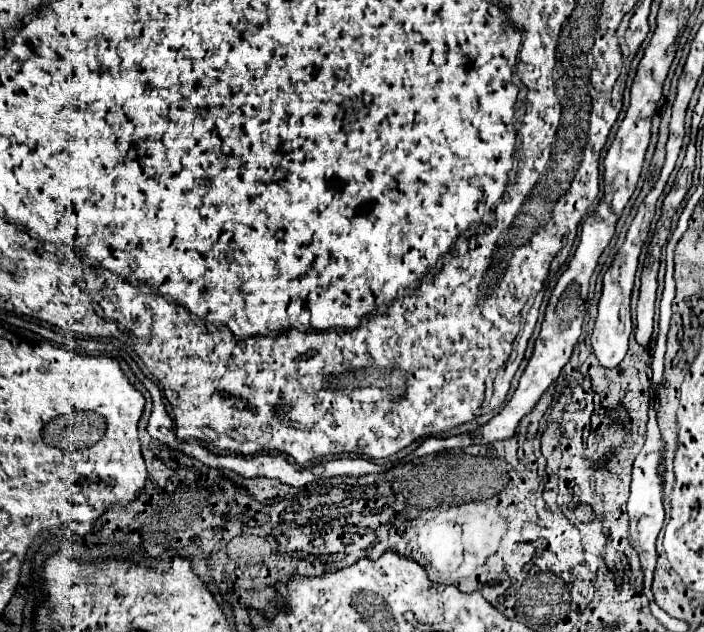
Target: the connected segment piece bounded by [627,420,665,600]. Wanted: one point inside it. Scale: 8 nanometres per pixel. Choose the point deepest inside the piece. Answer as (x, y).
(645, 509)

